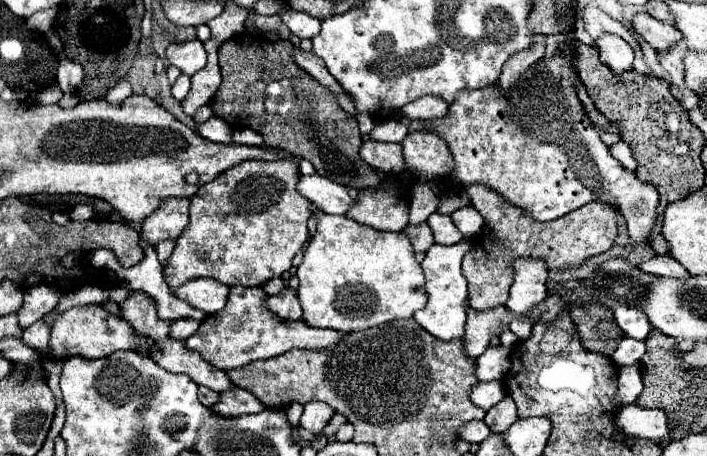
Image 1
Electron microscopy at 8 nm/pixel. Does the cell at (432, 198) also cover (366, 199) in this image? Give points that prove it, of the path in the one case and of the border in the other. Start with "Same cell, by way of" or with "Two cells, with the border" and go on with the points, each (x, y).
Two cells, with the border (408, 227), (410, 193), (412, 187), (414, 186), (414, 183), (417, 180)

